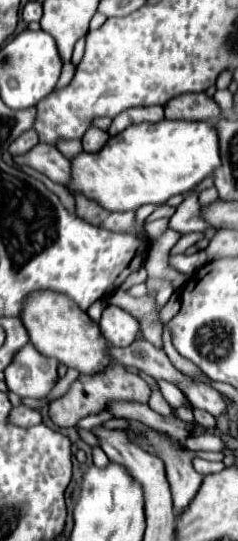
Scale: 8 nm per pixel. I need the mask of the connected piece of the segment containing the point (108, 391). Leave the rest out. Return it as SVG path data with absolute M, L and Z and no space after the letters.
M117 365L117 367L105 369L103 375L79 375L79 379L69 387L69 391L63 397L49 403L49 415L51 415L51 421L59 427L75 427L79 419L107 409L111 401L125 401L125 399L131 401L133 399L139 403L147 403L149 395L151 395L151 389L139 375L133 375L125 371L123 365Z

